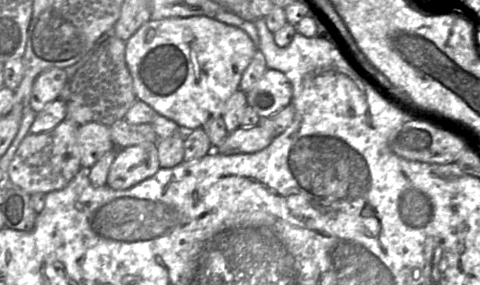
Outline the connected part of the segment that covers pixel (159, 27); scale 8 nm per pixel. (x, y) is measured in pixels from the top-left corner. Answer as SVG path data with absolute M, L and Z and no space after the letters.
M207 16L172 17L148 20L142 24L125 42L125 63L136 99L188 132L202 127L213 117L223 115L227 101L239 89L242 74L255 52L251 38L237 27Z

